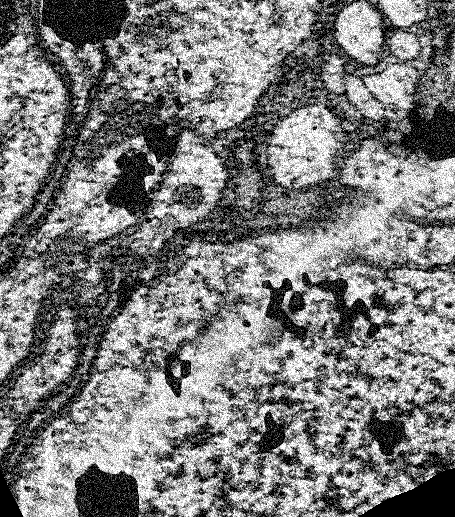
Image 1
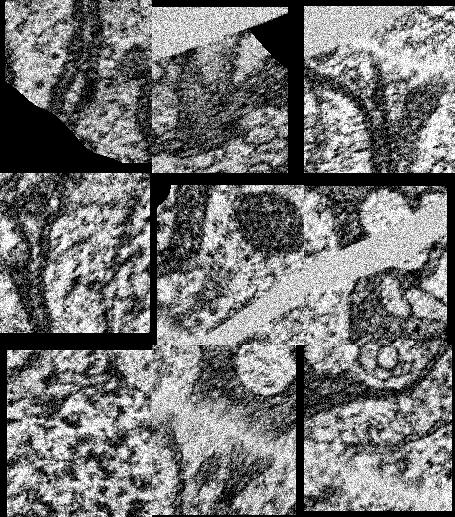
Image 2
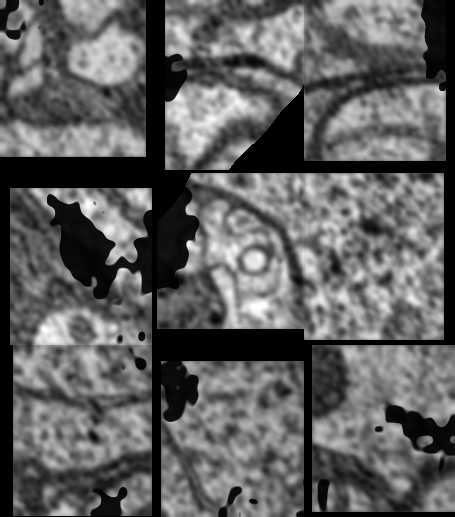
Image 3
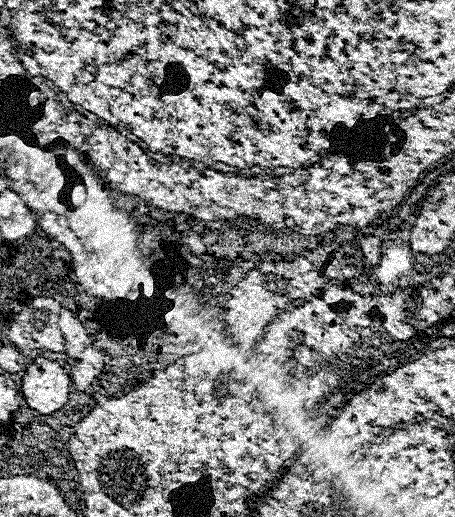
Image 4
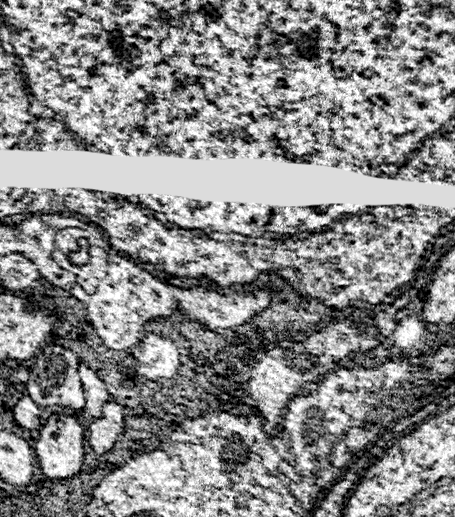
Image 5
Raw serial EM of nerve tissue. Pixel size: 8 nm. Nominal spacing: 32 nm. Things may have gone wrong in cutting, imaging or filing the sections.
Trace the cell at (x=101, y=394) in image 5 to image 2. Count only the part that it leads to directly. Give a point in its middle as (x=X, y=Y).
(x=421, y=305)

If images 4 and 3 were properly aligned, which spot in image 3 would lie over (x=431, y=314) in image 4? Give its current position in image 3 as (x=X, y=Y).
(x=217, y=49)

